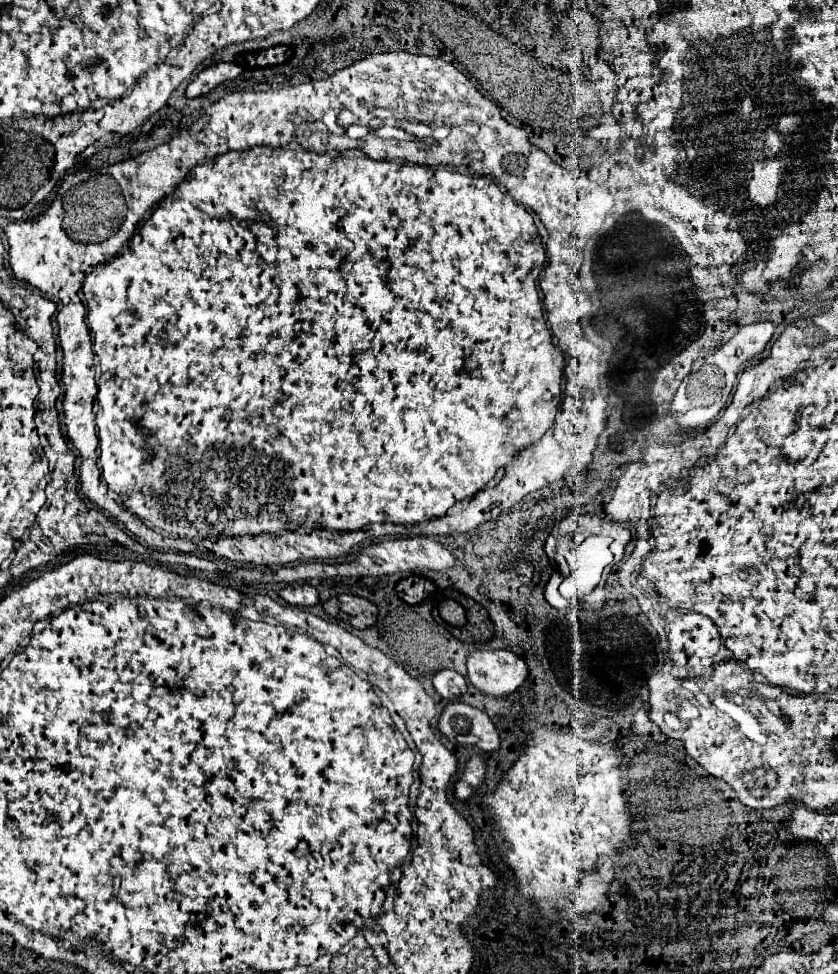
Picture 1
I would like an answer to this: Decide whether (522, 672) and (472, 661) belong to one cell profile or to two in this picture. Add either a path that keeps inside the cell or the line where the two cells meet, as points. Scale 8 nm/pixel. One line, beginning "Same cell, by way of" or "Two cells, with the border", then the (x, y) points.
Same cell, by way of (496, 672)

